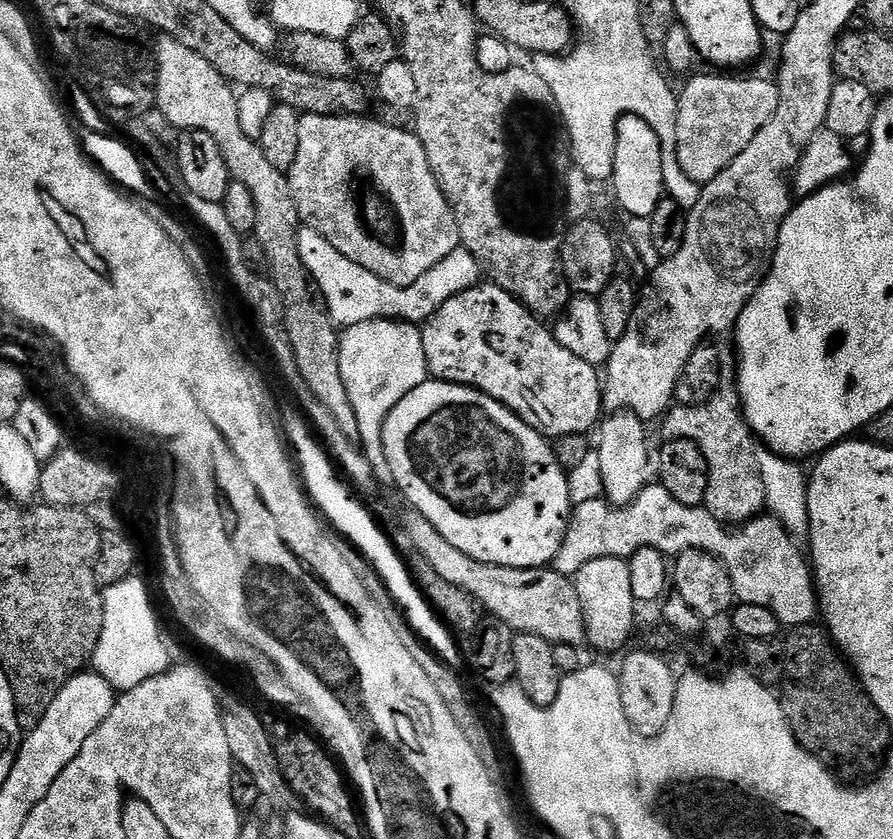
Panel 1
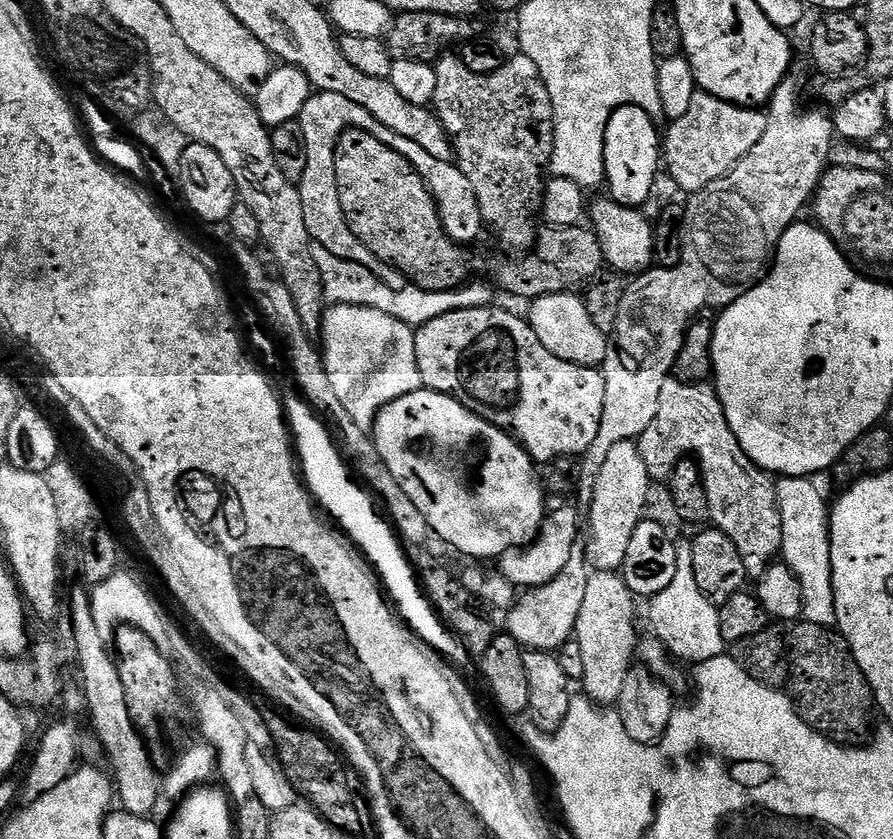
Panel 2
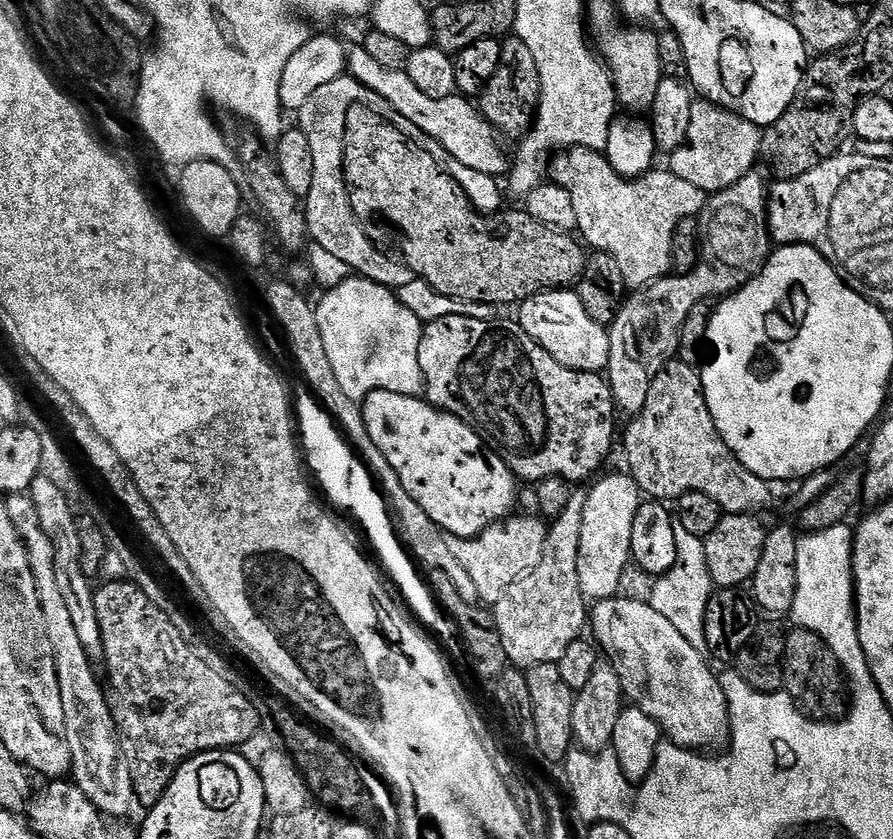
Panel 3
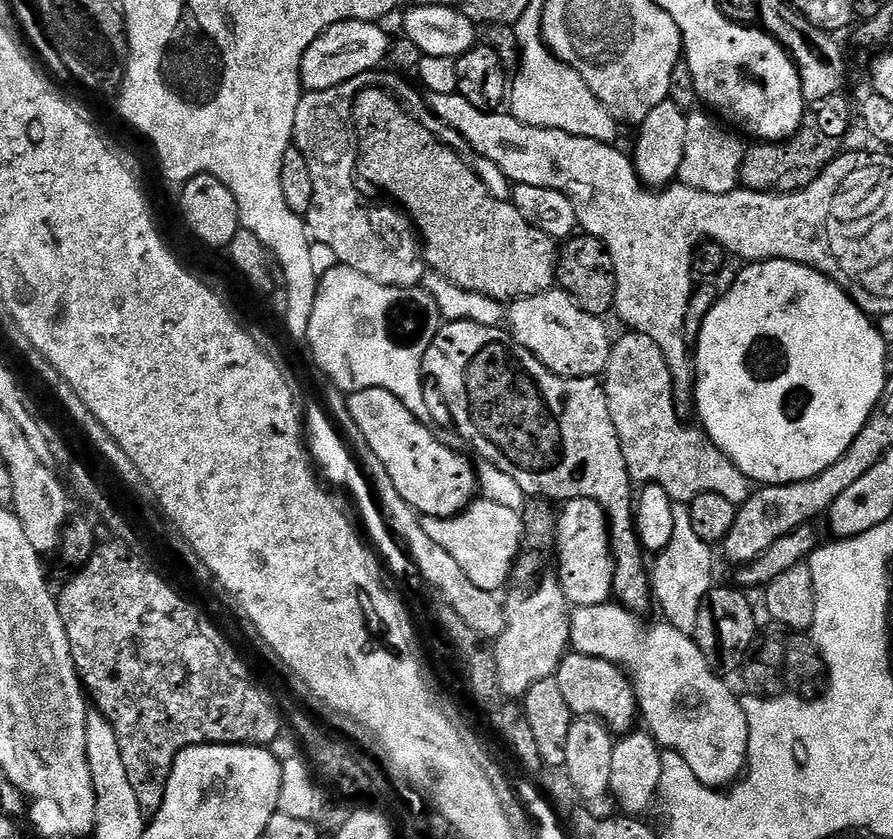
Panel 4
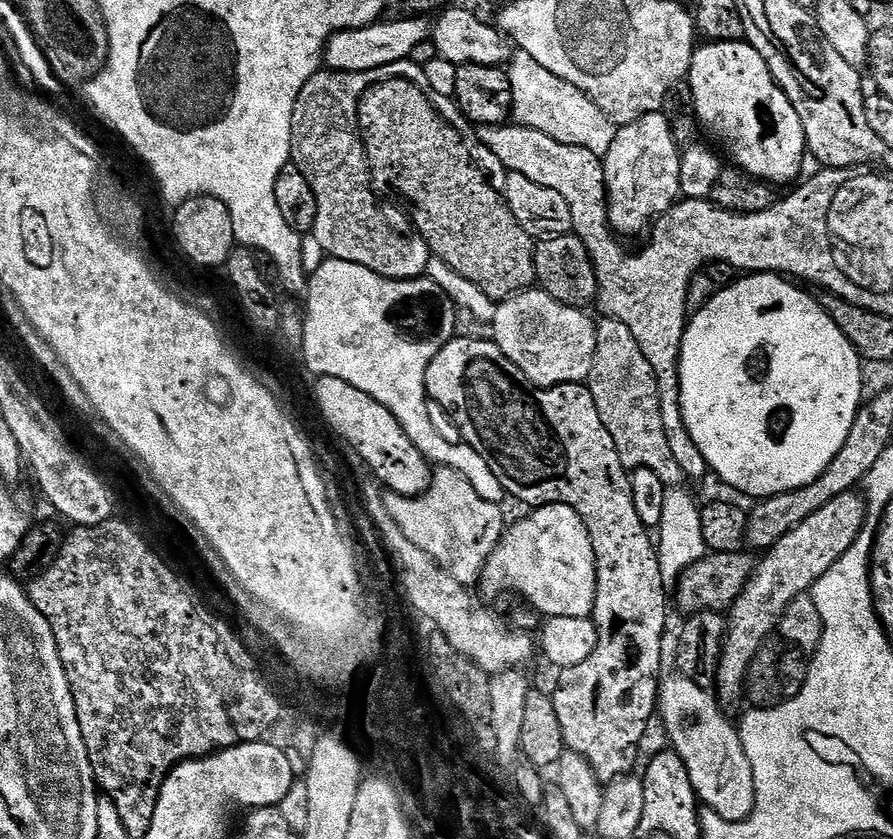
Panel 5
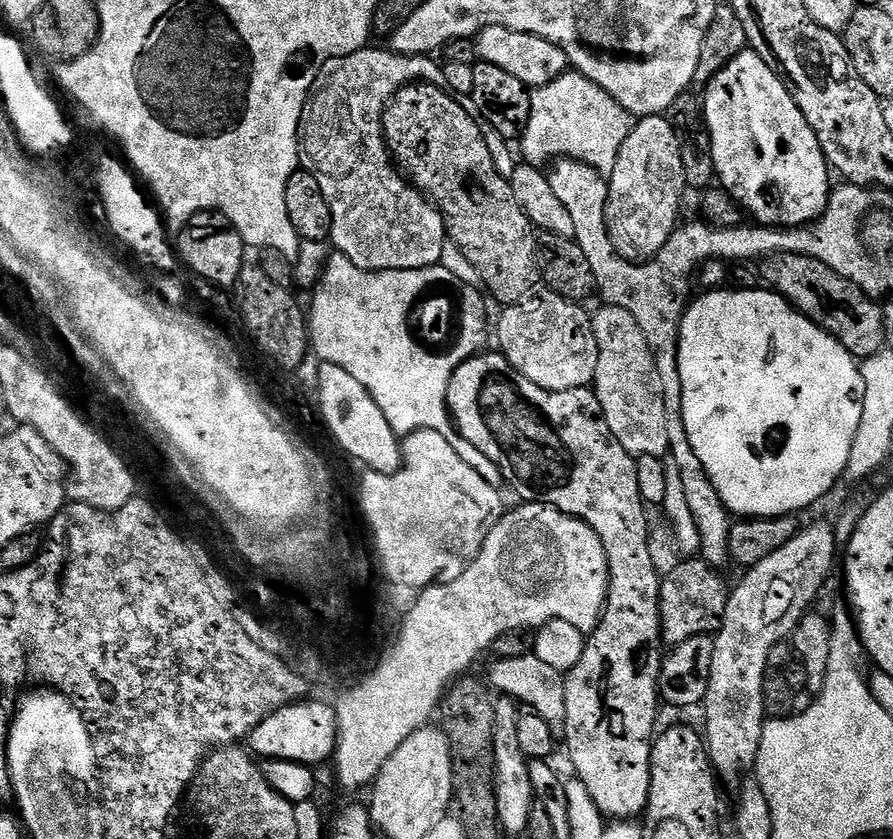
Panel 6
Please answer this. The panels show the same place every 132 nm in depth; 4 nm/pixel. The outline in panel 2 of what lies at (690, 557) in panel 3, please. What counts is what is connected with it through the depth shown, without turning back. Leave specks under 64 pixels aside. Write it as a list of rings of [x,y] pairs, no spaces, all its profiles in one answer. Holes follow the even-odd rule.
[[[677,543],[678,570],[670,581],[670,586],[662,594],[651,597],[652,628],[655,639],[663,642],[664,647],[677,661],[685,660],[689,666],[706,662],[710,658],[725,655],[726,645],[722,638],[720,610],[708,599],[702,590],[698,590],[698,581],[694,579],[694,561],[690,558],[690,543]]]

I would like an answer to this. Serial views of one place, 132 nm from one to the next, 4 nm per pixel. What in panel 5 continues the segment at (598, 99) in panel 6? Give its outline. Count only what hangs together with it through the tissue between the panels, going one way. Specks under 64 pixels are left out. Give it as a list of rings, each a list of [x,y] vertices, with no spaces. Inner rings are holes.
[[[523,54],[511,61],[510,75],[515,92],[515,104],[512,107],[515,123],[542,134],[550,134],[550,138],[563,144],[582,146],[595,156],[607,156],[610,146],[616,141],[617,125],[585,92],[578,90],[578,86],[550,74],[550,70],[534,62],[534,58]]]

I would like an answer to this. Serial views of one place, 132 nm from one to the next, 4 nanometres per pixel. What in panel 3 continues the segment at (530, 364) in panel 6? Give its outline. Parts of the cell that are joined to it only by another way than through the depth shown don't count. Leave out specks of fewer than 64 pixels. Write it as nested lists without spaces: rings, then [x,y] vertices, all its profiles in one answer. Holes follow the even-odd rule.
[[[553,290],[539,292],[519,305],[518,323],[562,366],[579,372],[603,373],[608,367],[610,358],[610,338],[608,328],[594,322],[590,314],[586,314],[586,306],[582,306],[579,295],[572,290]]]

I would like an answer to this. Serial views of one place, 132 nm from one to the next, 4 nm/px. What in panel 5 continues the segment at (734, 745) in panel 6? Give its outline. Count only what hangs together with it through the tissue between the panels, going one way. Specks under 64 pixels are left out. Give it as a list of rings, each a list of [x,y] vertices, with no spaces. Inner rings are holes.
[[[859,491],[838,494],[834,502],[826,502],[826,506],[810,514],[802,526],[790,530],[786,538],[767,549],[766,560],[761,561],[747,590],[732,603],[730,609],[732,625],[728,628],[728,637],[723,637],[720,666],[714,677],[715,683],[720,683],[718,692],[721,697],[736,696],[745,691],[753,660],[779,629],[780,620],[790,602],[811,590],[822,574],[826,574],[826,570],[830,570],[830,566],[834,566],[834,562],[846,554],[846,550],[857,547],[859,540],[856,539],[864,528],[868,510],[869,505]]]

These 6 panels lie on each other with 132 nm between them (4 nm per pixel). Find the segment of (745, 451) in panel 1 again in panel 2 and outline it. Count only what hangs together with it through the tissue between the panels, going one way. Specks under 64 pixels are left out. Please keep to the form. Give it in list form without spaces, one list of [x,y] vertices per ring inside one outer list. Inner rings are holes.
[[[669,378],[662,384],[662,398],[658,398],[658,414],[654,414],[654,422],[640,435],[638,447],[642,460],[646,462],[648,475],[653,481],[667,481],[671,477],[676,463],[688,457],[695,459],[704,475],[706,494],[710,498],[712,514],[711,523],[725,532],[734,542],[744,559],[744,569],[749,577],[759,578],[781,555],[782,546],[782,514],[776,497],[776,480],[763,468],[758,467],[742,450],[734,430],[730,430],[730,422],[726,422],[724,407],[719,394],[711,383],[683,384],[678,379]]]

